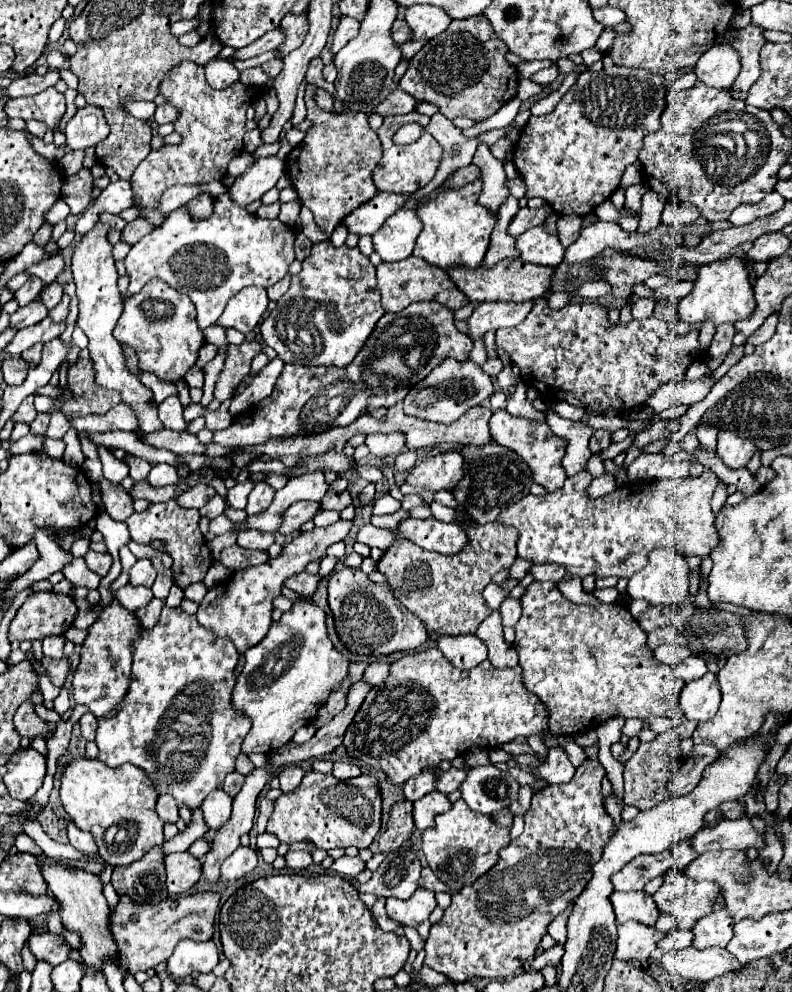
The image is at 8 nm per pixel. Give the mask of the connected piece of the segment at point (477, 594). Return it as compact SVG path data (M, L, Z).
M470 522L466 532L470 542L458 554L440 556L440 552L424 550L408 540L398 540L378 562L378 570L388 576L396 598L426 624L430 634L474 634L480 622L490 614L482 590L496 572L510 568L516 560L518 532L514 528L506 528L498 522L484 526Z

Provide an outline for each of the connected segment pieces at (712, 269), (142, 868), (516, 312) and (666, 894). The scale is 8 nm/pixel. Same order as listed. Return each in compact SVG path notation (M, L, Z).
M730 256L724 260L716 260L712 264L700 266L694 290L680 302L680 320L686 324L702 324L706 320L714 322L714 326L720 326L726 322L736 324L752 316L754 308L756 308L756 300L750 284L748 262L744 258Z
M156 846L130 866L116 866L112 886L118 894L132 898L136 904L158 904L168 898L164 876L164 854Z
M484 302L478 304L468 318L468 336L472 340L484 336L488 330L518 326L530 312L532 302Z
M674 868L666 874L666 882L652 896L662 912L676 918L676 928L690 930L698 918L708 916L720 898L720 888L712 882L696 882Z

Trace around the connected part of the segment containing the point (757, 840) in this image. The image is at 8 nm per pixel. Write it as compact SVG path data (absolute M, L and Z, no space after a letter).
M748 818L740 820L722 820L718 826L706 826L696 836L692 836L692 850L696 854L704 854L710 850L748 850L748 848L762 848L764 834L758 834Z

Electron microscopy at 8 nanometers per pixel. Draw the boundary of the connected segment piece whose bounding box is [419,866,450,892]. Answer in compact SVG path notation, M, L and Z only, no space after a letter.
M422 868L421 877L419 879L419 886L422 888L428 888L432 892L450 892L450 888L438 880L436 874L432 872L432 868Z

